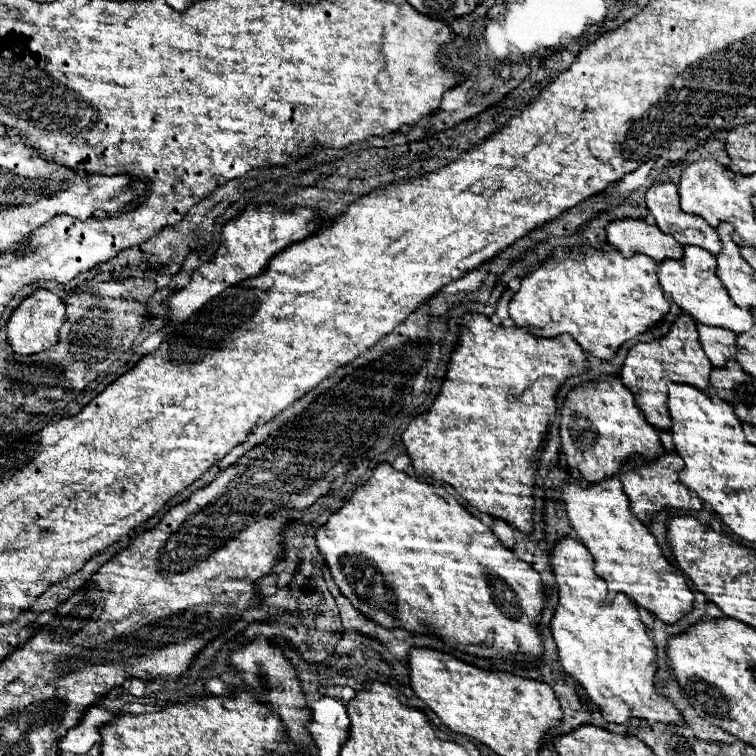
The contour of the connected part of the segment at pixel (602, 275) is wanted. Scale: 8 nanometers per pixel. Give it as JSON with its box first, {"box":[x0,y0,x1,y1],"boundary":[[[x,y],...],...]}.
{"box":[510,250,670,362],"boundary":[[[554,250],[554,256],[548,262],[522,278],[520,290],[510,302],[510,318],[516,322],[518,328],[526,328],[534,336],[554,338],[560,334],[570,334],[588,354],[610,362],[624,342],[636,338],[638,334],[646,334],[656,322],[660,322],[668,314],[670,302],[666,300],[662,286],[658,284],[656,272],[658,264],[642,254],[624,258],[616,250]]]}

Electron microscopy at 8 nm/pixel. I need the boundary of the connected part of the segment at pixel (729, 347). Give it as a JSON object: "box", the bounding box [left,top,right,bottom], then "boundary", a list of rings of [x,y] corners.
{"box":[698,324,736,368],"boundary":[[[698,324],[700,342],[704,346],[706,356],[710,358],[712,366],[724,368],[728,360],[736,358],[736,336],[734,332],[726,332],[724,328],[710,328]]]}

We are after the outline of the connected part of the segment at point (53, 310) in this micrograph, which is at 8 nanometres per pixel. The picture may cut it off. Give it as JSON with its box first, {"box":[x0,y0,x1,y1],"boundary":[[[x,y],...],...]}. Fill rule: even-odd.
{"box":[8,290,64,356],"boundary":[[[36,290],[30,298],[22,300],[22,304],[12,312],[8,320],[8,344],[20,356],[32,356],[38,352],[50,350],[58,342],[58,330],[64,324],[64,302],[50,290]]]}

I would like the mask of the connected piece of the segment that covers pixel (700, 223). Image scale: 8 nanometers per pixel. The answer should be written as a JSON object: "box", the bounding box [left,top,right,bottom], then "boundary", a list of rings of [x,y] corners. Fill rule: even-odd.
{"box":[646,182,722,254],"boundary":[[[656,182],[646,192],[646,206],[664,234],[674,236],[682,246],[700,246],[712,254],[722,250],[720,238],[700,216],[682,212],[678,200],[678,186],[670,182]]]}

